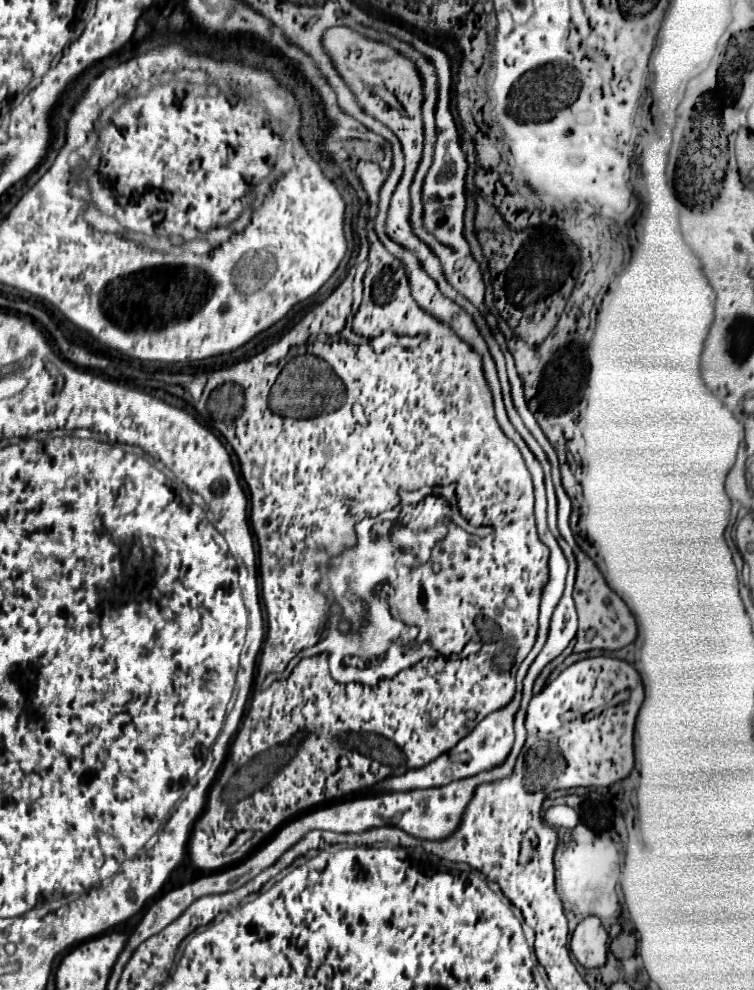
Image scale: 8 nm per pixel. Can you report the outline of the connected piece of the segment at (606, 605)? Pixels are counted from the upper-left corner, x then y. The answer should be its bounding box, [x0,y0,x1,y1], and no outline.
[574,564,636,653]

